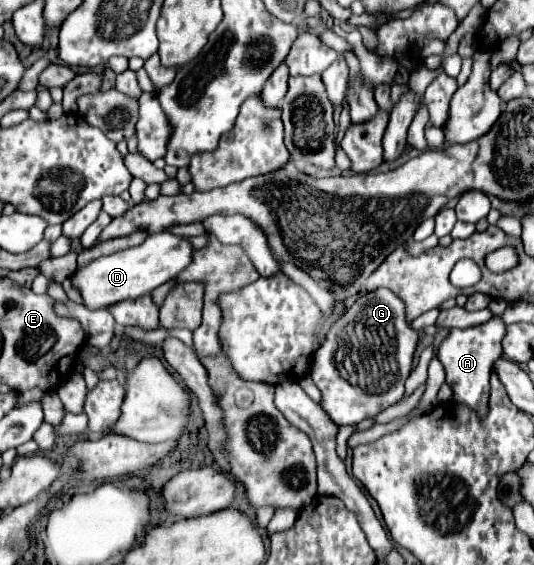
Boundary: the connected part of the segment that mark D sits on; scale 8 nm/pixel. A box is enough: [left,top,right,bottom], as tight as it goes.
[70,231,194,309]

